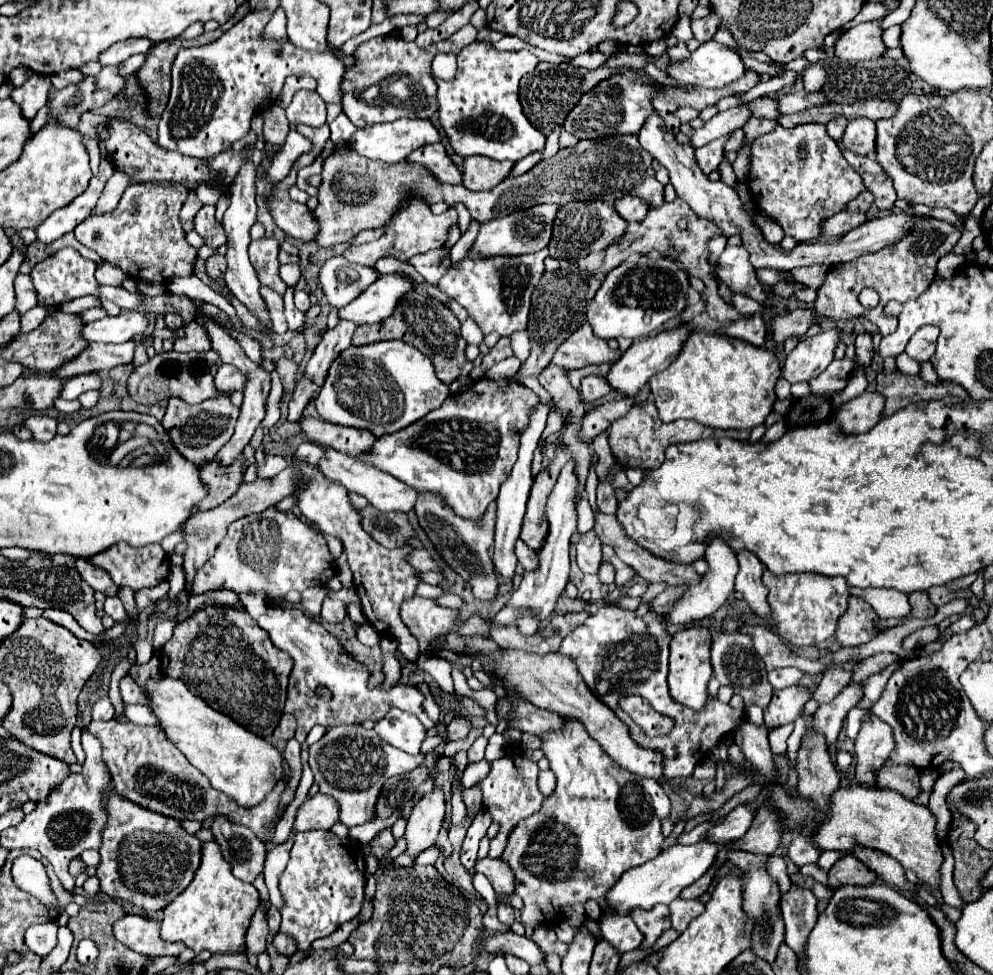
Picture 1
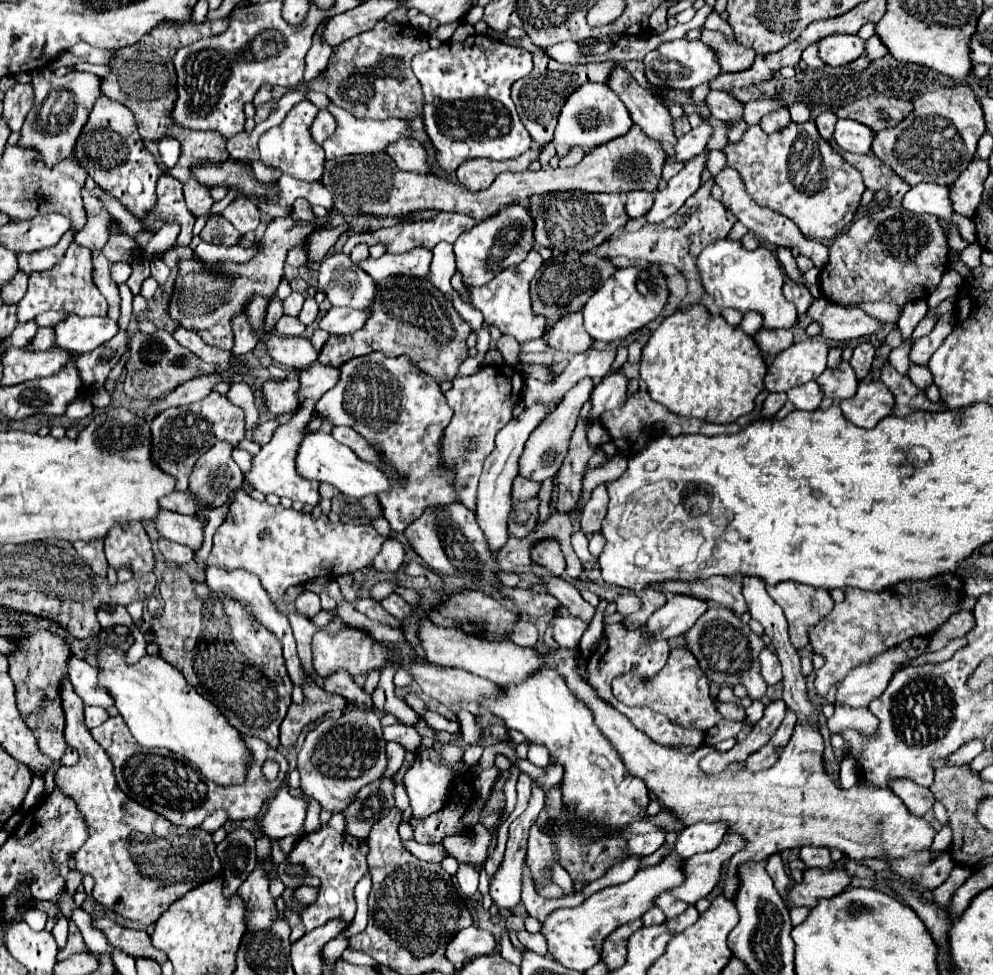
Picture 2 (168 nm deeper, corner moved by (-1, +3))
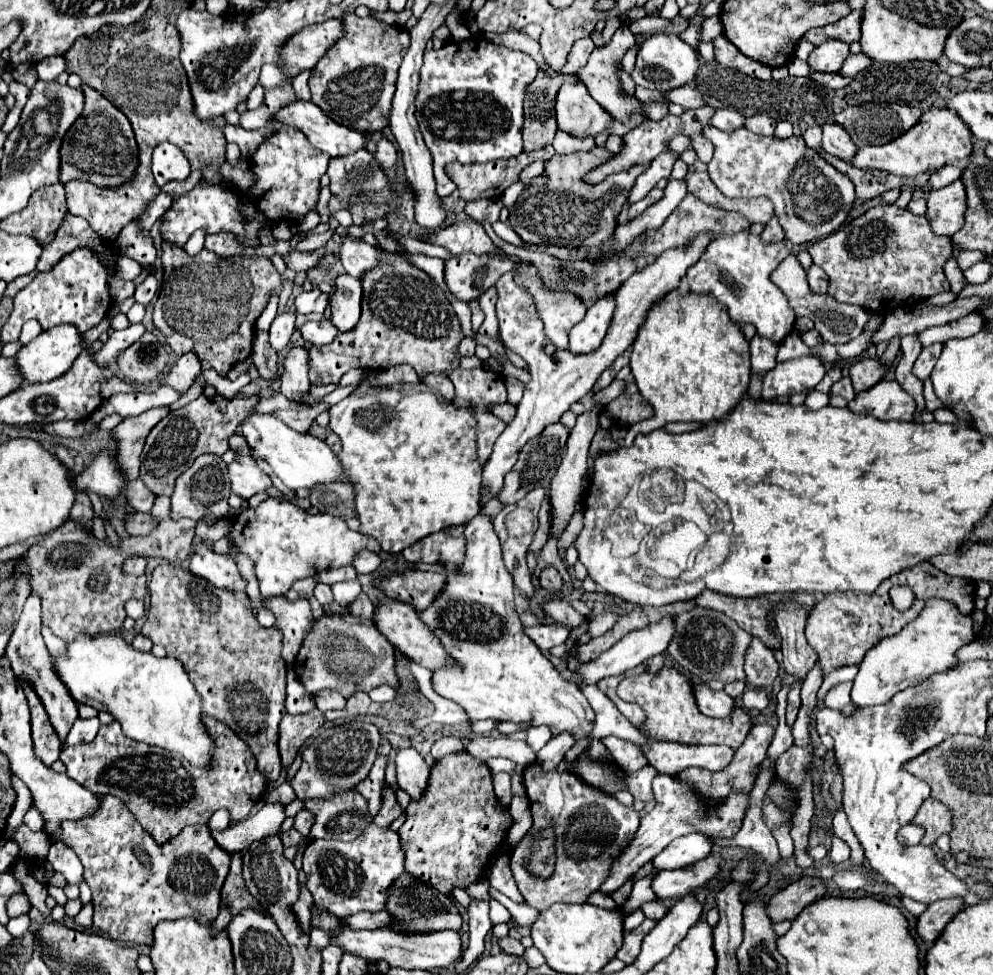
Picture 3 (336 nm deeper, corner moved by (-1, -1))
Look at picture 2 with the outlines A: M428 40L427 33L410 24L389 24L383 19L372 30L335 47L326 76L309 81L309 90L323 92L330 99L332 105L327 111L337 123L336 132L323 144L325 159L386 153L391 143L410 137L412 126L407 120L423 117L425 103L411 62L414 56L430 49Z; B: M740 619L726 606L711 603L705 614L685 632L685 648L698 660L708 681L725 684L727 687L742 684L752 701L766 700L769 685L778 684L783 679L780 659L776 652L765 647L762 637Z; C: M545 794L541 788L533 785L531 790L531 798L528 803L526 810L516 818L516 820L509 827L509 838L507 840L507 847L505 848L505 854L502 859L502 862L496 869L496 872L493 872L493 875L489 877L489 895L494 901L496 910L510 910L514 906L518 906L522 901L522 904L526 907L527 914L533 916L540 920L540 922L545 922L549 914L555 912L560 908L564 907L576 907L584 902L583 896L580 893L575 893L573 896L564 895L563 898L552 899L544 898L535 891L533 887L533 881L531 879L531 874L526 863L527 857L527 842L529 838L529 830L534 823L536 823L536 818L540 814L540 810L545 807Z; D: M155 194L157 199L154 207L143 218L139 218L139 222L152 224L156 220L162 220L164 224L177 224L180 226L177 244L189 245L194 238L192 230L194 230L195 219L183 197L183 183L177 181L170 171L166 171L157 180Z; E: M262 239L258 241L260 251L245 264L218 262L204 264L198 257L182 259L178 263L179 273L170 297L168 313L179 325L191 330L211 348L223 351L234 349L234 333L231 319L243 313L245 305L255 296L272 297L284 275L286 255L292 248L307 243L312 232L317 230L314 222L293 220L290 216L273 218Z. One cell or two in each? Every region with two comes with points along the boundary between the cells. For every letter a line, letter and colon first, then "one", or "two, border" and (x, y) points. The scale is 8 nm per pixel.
A: two, border (332, 105), (342, 107), (359, 118), (385, 119), (387, 117), (401, 117), (406, 120)
B: two, border (764, 646), (758, 655), (758, 662), (760, 673), (768, 685)
C: two, border (524, 864), (522, 868), (521, 900)
D: one
E: one

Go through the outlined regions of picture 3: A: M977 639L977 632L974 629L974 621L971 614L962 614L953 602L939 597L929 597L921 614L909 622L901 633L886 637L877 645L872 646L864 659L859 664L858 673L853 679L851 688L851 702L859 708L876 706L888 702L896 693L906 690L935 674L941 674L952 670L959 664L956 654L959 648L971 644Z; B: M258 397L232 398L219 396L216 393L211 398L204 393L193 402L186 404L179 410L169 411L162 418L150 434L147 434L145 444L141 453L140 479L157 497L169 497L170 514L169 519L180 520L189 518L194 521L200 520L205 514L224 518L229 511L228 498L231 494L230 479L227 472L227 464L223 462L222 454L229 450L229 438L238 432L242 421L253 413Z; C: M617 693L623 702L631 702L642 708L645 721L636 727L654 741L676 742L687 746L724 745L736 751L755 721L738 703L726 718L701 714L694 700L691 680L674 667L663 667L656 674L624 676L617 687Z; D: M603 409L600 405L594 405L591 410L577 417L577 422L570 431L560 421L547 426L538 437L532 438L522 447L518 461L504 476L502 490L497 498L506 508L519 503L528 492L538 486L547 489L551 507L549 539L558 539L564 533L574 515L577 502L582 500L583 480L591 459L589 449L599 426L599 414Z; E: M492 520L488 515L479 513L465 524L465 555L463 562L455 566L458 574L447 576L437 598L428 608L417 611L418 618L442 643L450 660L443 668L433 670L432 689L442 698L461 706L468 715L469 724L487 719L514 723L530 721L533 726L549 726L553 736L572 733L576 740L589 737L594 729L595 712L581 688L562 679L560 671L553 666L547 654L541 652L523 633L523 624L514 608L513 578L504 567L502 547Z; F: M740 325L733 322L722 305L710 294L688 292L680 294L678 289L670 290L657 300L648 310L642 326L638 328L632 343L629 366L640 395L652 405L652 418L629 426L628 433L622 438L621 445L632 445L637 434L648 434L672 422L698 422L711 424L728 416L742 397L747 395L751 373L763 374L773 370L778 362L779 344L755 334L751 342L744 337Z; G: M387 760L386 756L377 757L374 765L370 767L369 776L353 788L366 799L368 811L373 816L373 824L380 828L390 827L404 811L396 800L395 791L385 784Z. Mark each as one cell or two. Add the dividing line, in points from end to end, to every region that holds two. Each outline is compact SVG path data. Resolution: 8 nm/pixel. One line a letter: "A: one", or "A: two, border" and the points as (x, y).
A: one
B: two, border (221, 457), (212, 453), (200, 455), (175, 480), (169, 497)
C: one
D: two, border (569, 431), (565, 449), (551, 477), (548, 489)
E: one
F: two, border (749, 342), (750, 357), (751, 372)
G: two, border (385, 784), (380, 792), (380, 806), (374, 817)

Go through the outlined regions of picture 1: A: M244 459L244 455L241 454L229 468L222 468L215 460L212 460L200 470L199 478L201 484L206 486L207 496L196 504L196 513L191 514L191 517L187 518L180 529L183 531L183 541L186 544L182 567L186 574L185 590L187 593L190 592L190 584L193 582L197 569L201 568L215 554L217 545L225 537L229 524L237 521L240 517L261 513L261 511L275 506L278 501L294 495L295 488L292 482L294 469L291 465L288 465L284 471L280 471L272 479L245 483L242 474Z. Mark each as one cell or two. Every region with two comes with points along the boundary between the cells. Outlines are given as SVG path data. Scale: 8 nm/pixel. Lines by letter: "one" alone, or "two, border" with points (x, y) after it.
A: two, border (243, 482), (232, 495), (216, 506), (209, 509), (196, 510)

